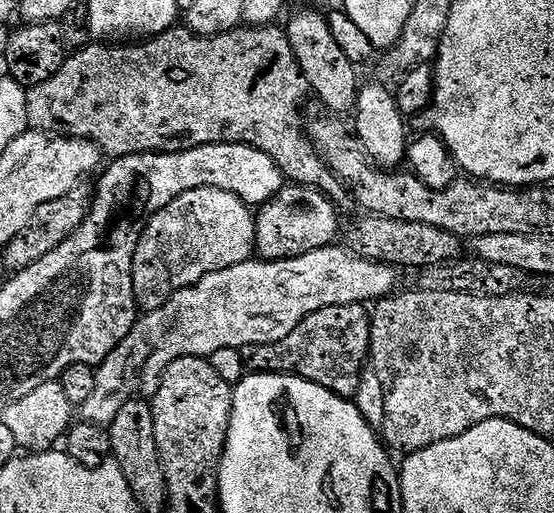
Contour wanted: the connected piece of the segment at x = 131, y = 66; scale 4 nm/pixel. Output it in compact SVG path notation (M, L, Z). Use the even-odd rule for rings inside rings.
M175 26L137 46L90 42L75 56L74 53L67 55L60 70L56 70L48 82L27 91L27 122L36 132L91 140L110 158L186 151L209 144L243 144L268 154L291 185L317 188L338 206L351 203L352 196L346 185L320 158L306 134L302 120L302 103L306 96L306 78L281 27L239 26L218 36L198 36L186 26Z

